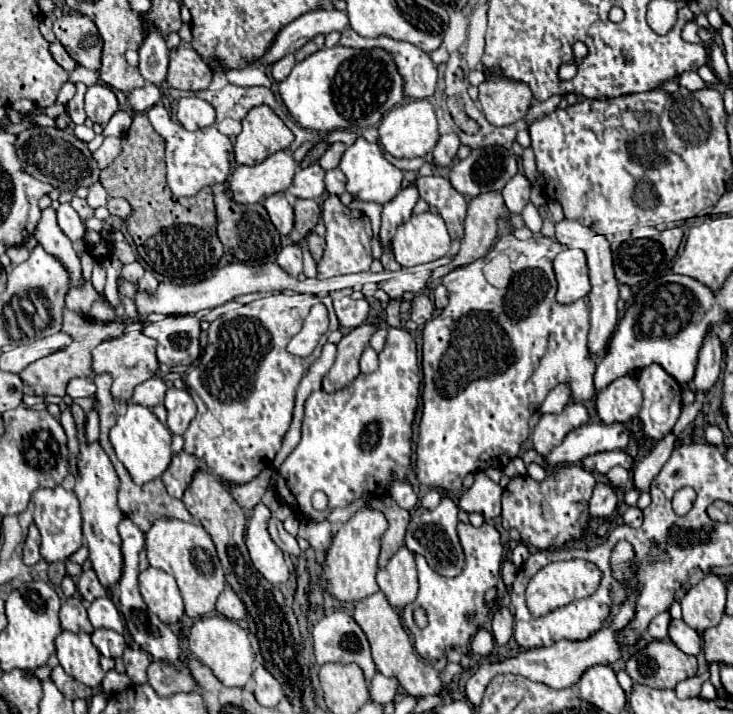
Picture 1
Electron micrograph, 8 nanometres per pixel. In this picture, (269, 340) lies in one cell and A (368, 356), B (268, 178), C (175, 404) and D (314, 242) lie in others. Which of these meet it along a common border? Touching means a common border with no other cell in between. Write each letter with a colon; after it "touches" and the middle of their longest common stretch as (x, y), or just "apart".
A: apart
B: apart
C: touches (189, 424)
D: apart

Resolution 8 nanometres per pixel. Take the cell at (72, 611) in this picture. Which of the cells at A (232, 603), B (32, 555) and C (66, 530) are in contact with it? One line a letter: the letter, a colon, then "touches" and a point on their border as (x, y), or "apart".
A: apart
B: apart
C: apart

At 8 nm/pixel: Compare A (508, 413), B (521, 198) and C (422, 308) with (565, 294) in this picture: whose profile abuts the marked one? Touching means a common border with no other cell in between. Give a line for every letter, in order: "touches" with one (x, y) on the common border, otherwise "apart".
A: touches (556, 283)
B: apart
C: apart

